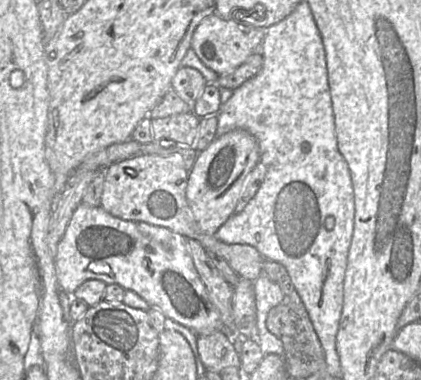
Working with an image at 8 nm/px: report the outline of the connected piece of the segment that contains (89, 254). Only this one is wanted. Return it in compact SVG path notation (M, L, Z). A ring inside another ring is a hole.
M81 203L75 210L67 229L58 243L55 256L56 276L59 289L69 295L87 280L97 279L117 284L131 290L152 308L159 309L169 318L191 329L196 334L225 331L220 314L211 303L206 288L194 266L187 238L171 230L144 222L127 221L112 216L101 206L91 207Z

